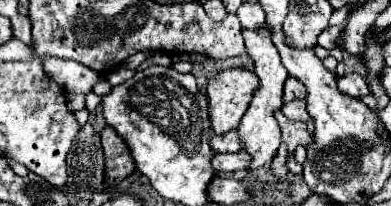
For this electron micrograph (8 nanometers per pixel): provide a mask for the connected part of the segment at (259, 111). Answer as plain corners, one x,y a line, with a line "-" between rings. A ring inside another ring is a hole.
266,22
259,29
252,29
252,31
242,29
242,37
246,41
246,53
254,61
252,71
258,75
260,85
258,85
256,93
252,93
250,107
248,107
248,111
244,113
244,117
238,125
238,133
240,133
240,139
242,139
242,149
252,155
250,169
256,169
256,167
262,167
262,165
270,163
274,159
278,147
280,147
280,127
278,127
278,121
276,121
274,113
284,105
282,87
284,87
284,81
286,81
288,73
286,73
284,65
280,63
278,49
270,41
270,29

